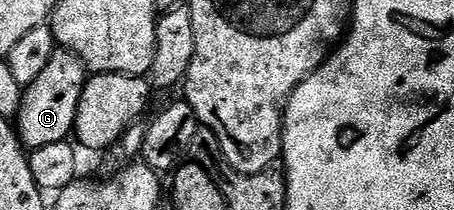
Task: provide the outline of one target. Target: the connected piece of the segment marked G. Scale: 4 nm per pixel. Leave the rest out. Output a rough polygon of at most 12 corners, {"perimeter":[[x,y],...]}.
{"perimeter":[[57,47],[24,90],[25,149],[73,135],[89,75]]}

